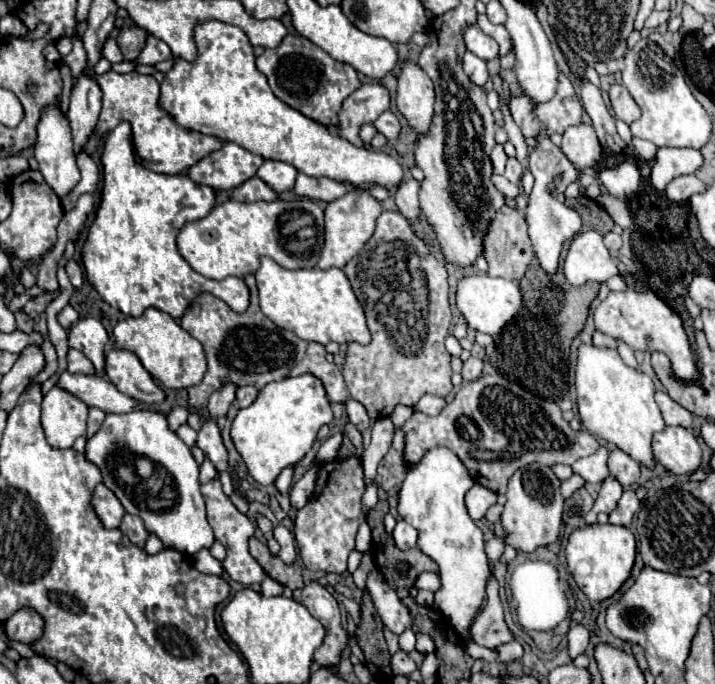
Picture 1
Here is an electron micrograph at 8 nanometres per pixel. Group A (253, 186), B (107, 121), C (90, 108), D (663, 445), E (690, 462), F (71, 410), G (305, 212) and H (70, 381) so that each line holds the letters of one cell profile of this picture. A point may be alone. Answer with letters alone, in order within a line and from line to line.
A
B
C
D E
F
G
H

